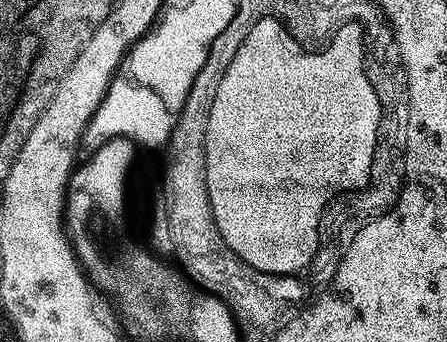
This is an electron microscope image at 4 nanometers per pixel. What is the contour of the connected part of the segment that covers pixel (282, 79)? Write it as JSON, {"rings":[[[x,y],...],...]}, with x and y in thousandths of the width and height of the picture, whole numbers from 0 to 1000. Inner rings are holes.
{"rings":[[[591,64],[582,67],[573,88],[564,91],[564,99],[555,108],[555,123],[544,126],[535,135],[532,155],[526,158],[523,178],[512,184],[512,199],[506,202],[506,213],[497,225],[497,249],[488,249],[488,275],[479,284],[479,307],[470,319],[470,357],[465,380],[465,442],[461,444],[461,553],[465,556],[465,573],[470,576],[470,611],[479,623],[479,646],[488,658],[488,681],[497,693],[503,722],[512,722],[515,731],[528,743],[539,763],[550,775],[564,778],[573,789],[582,789],[588,801],[613,801],[613,804],[660,804],[669,807],[676,792],[687,795],[698,775],[698,757],[707,746],[707,734],[714,728],[716,716],[716,655],[725,640],[725,617],[732,611],[734,599],[743,594],[745,585],[758,582],[765,570],[776,570],[781,561],[805,558],[826,544],[826,532],[832,520],[832,383],[841,383],[841,313],[850,301],[850,272],[843,254],[828,249],[828,237],[819,237],[814,216],[805,208],[805,88],[799,79],[779,76],[770,79],[761,91],[758,102],[752,108],[747,129],[743,129],[740,149],[734,158],[709,155],[700,161],[680,164],[662,140],[662,132],[653,117],[644,114],[635,91],[626,79],[617,76],[617,67]],[[564,313],[600,313],[597,339],[609,345],[606,357],[606,404],[600,424],[600,442],[586,447],[584,456],[573,459],[548,459],[546,442],[555,442],[555,395],[564,395]]]}

